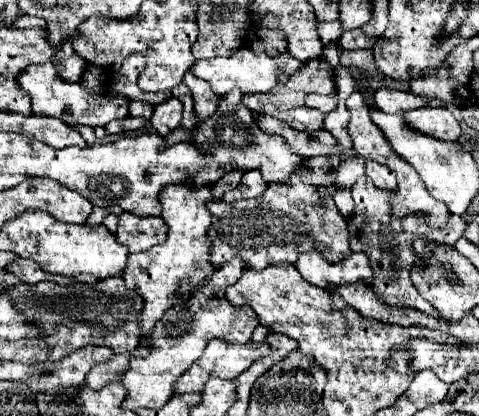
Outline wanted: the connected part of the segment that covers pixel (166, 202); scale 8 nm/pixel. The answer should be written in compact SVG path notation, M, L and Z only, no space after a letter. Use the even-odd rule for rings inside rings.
M169 184L159 192L159 202L163 206L161 218L167 224L167 240L139 254L131 254L123 272L125 284L143 298L139 328L141 338L145 340L151 336L153 326L169 308L175 304L185 304L197 286L217 270L217 266L209 260L207 240L207 230L211 224L207 202L211 200L215 200L211 194L211 184L201 188L189 188L189 184Z

